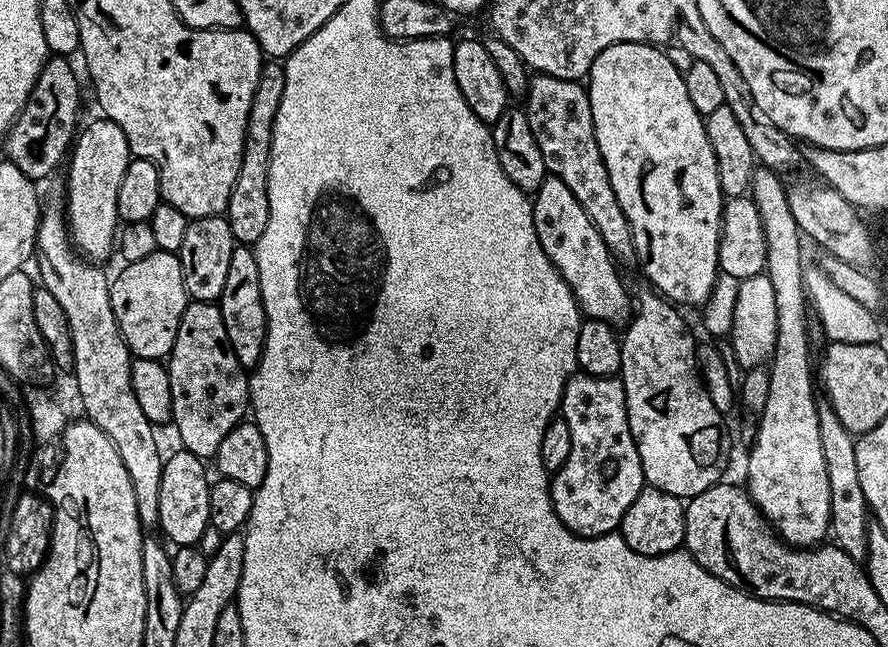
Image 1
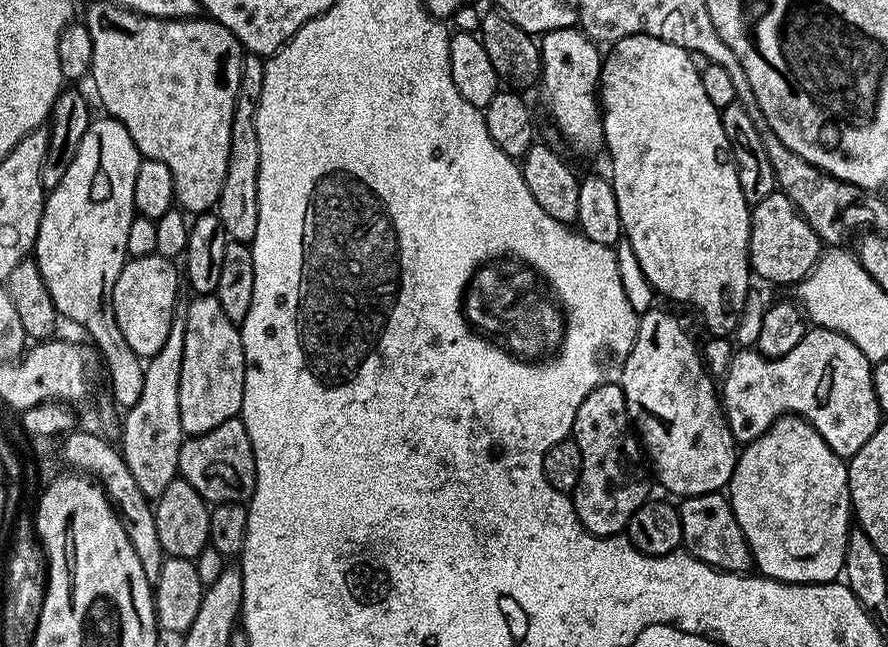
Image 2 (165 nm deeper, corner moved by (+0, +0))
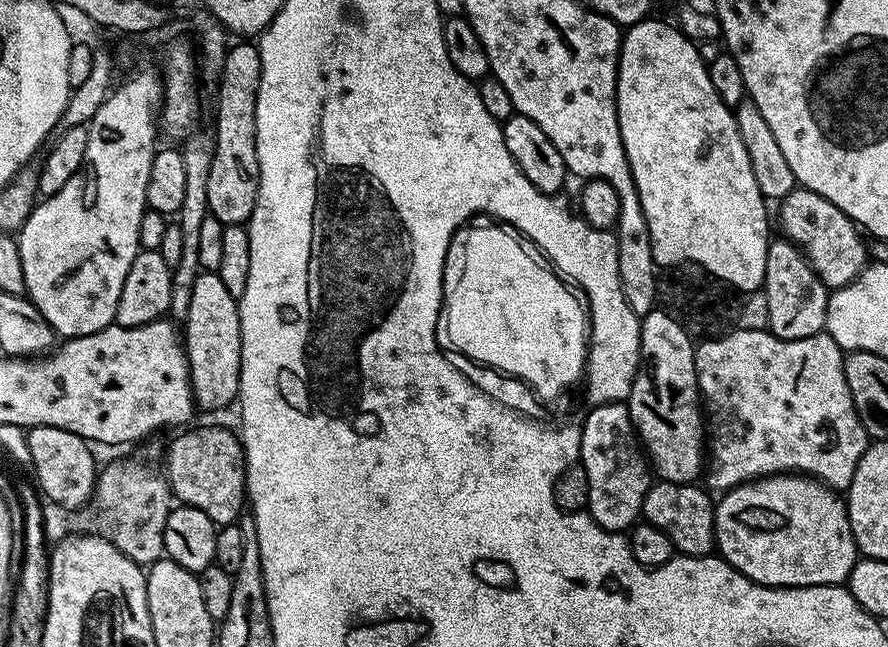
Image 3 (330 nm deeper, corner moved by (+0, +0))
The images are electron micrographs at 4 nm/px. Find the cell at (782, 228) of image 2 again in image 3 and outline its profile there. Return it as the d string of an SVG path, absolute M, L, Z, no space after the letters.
M798 186L779 201L778 208L783 239L792 241L803 252L816 275L830 290L855 280L869 263L870 248L867 243L864 245L861 229L850 217L842 214L834 202L822 198L822 194L814 194L814 190Z

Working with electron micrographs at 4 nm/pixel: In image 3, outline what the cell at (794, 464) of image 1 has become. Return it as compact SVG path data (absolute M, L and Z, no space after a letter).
M777 474L775 476L761 476L758 480L746 480L736 488L729 488L723 493L721 500L715 501L714 507L716 517L714 526L716 527L716 547L720 559L732 568L739 570L746 578L750 578L755 584L766 584L773 588L809 588L819 584L843 585L852 573L858 559L858 549L856 539L850 530L850 518L848 517L848 505L843 499L840 500L835 491L826 484L821 484L819 480L803 474Z

